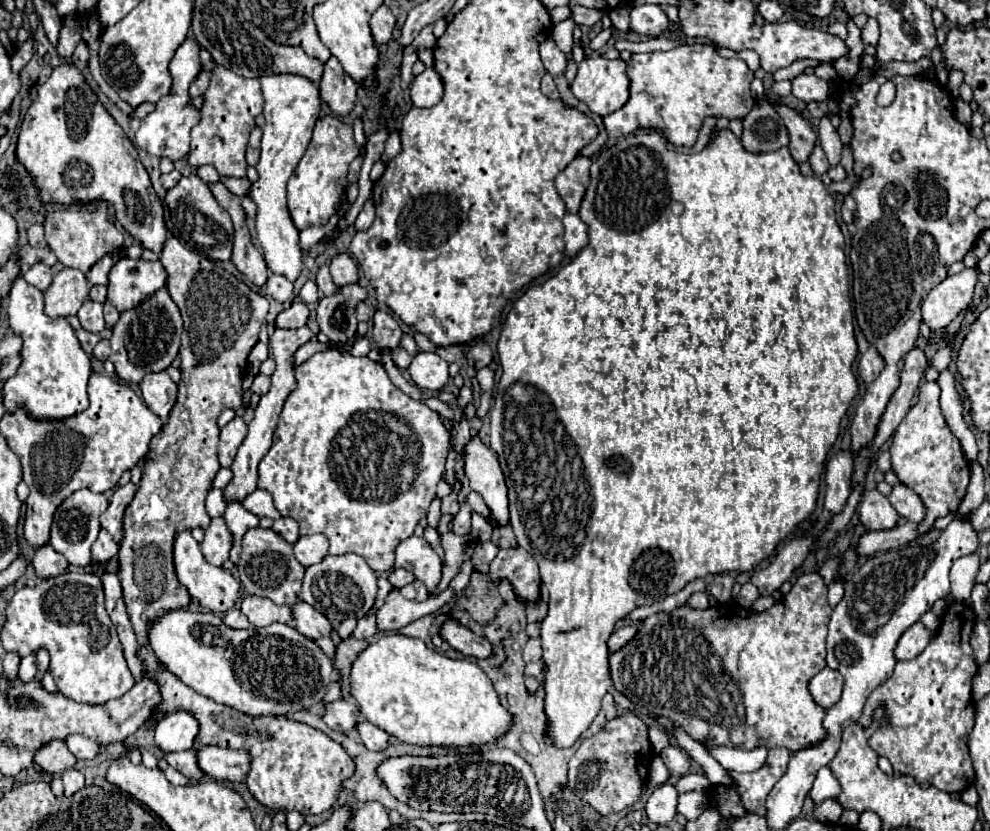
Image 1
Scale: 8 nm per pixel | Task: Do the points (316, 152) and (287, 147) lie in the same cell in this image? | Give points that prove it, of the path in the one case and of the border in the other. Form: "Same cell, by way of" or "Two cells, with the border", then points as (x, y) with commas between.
Two cells, with the border (299, 230), (295, 227), (288, 210), (286, 186), (289, 177), (293, 174), (295, 167), (303, 158), (311, 142), (315, 123), (320, 119)

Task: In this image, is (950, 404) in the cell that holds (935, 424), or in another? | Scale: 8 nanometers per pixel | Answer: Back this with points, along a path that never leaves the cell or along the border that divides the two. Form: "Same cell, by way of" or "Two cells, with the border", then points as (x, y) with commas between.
Two cells, with the border (936, 382), (941, 388), (939, 403), (945, 423), (949, 426), (951, 433), (959, 439), (965, 459), (970, 464)

